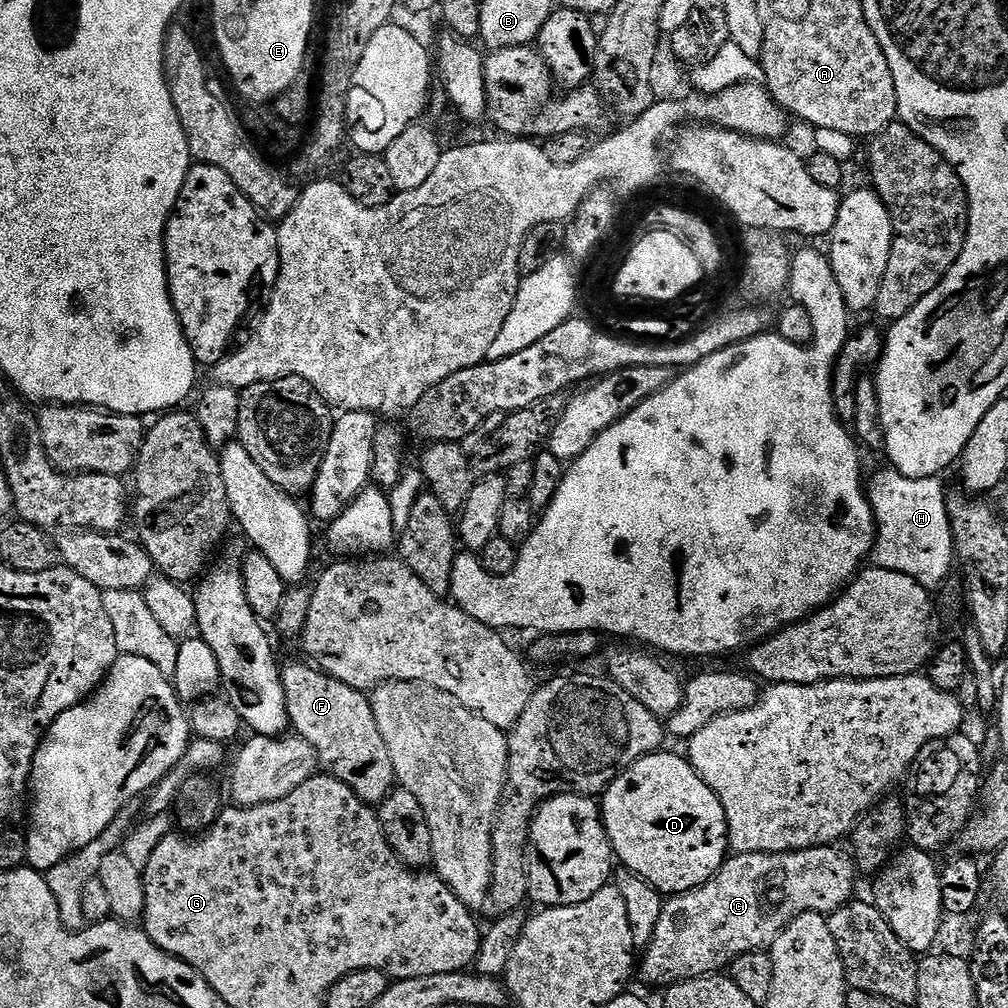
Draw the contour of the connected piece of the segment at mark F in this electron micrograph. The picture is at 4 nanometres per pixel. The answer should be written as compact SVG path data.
M284 664L284 693L288 718L295 735L314 746L318 764L327 775L338 778L367 804L379 806L397 787L394 762L378 722L374 718L371 699L361 689L346 686L333 676L308 664Z

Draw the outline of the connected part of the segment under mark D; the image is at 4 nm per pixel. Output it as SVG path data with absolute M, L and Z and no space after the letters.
M659 750L652 752L648 756L642 757L641 760L634 762L624 772L620 773L620 776L605 789L602 795L602 819L608 840L612 843L612 855L623 867L631 870L635 876L642 877L650 887L656 889L661 894L679 894L681 892L688 892L692 888L701 888L711 876L715 876L716 871L724 864L730 852L728 819L724 813L722 802L716 797L714 790L710 790L710 786L706 786L706 782L702 782L702 778L694 771L687 759L683 755L675 756L674 753L666 751Z

